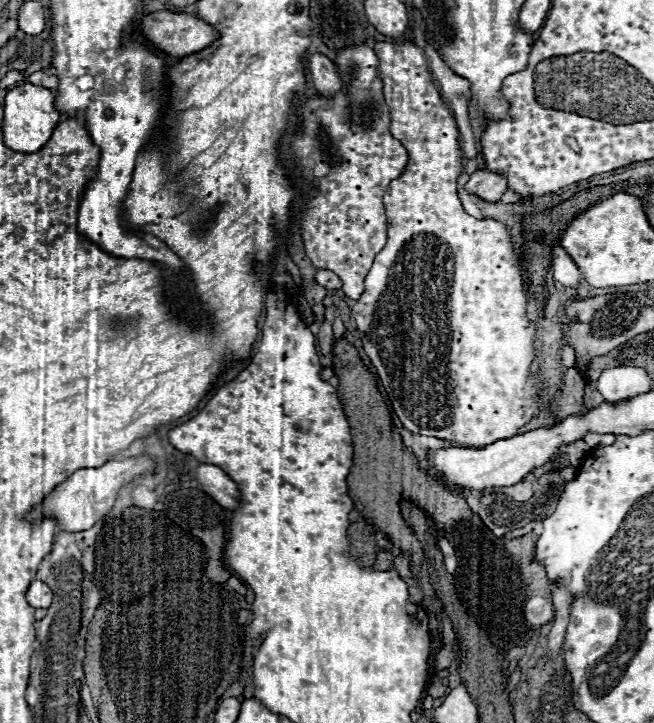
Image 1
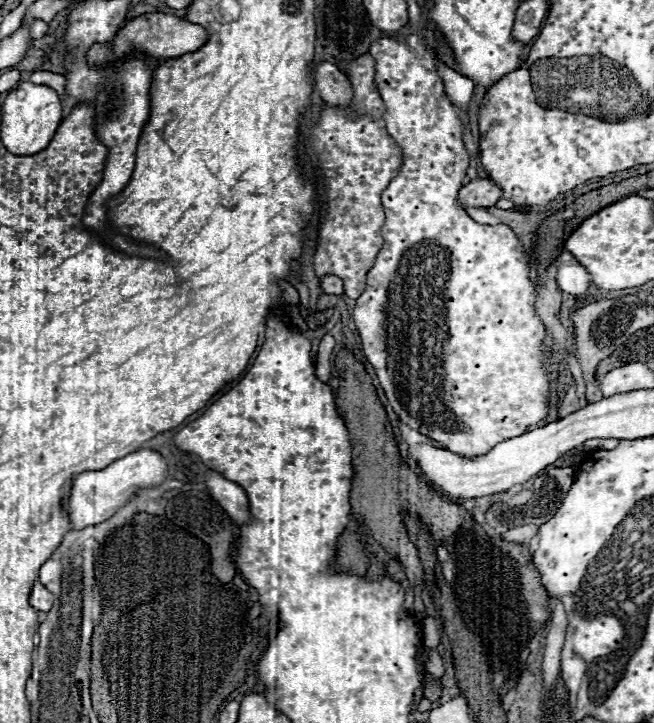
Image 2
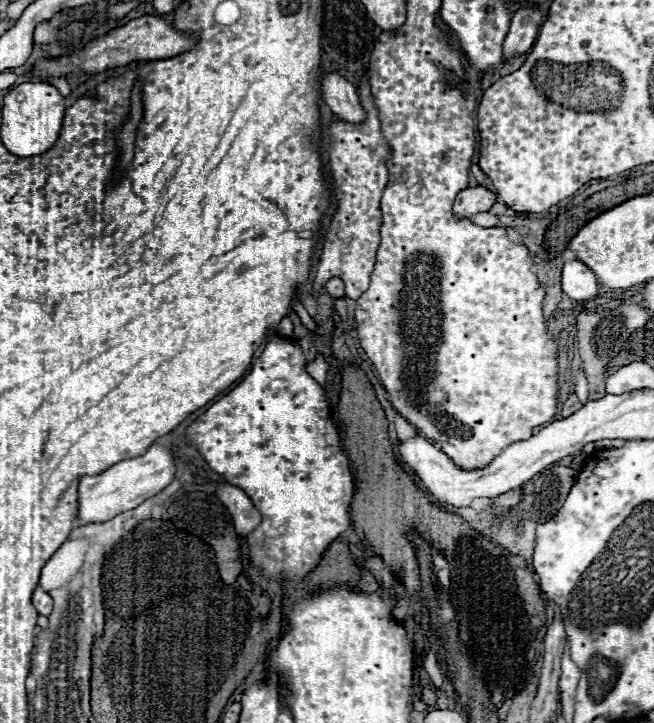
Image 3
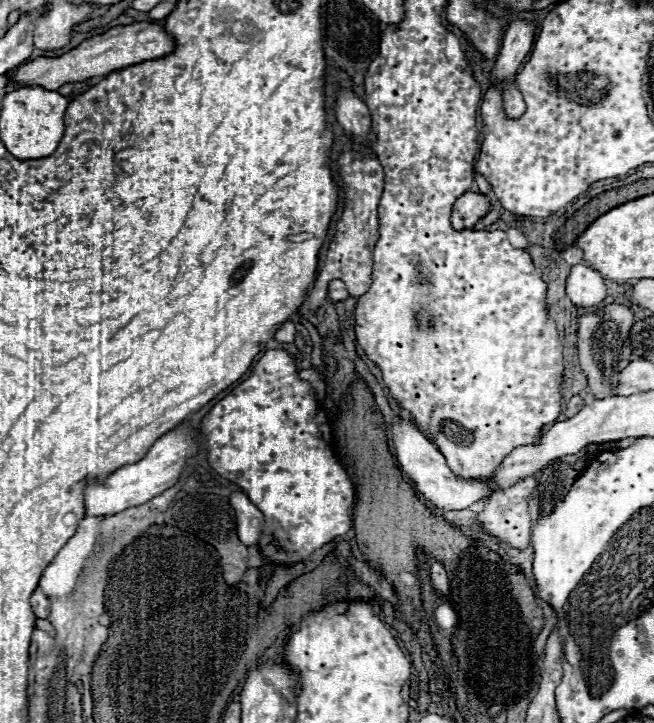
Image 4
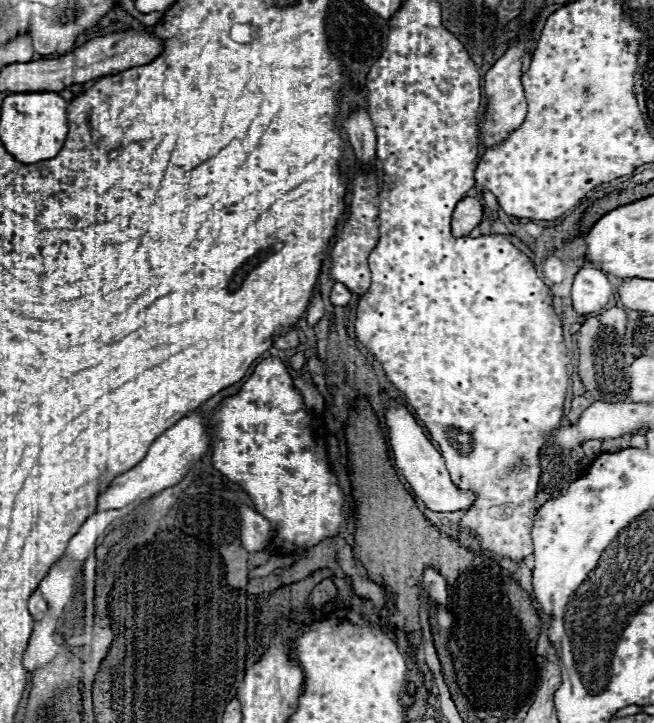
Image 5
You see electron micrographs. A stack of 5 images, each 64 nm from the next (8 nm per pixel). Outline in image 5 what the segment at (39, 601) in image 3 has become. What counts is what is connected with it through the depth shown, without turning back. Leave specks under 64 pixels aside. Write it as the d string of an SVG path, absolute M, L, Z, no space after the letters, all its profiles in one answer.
M38 590L30 596L30 600L28 600L28 608L30 608L30 614L32 614L34 620L42 620L42 616L44 616L48 604L46 604L46 600L42 598L42 594L40 594Z

